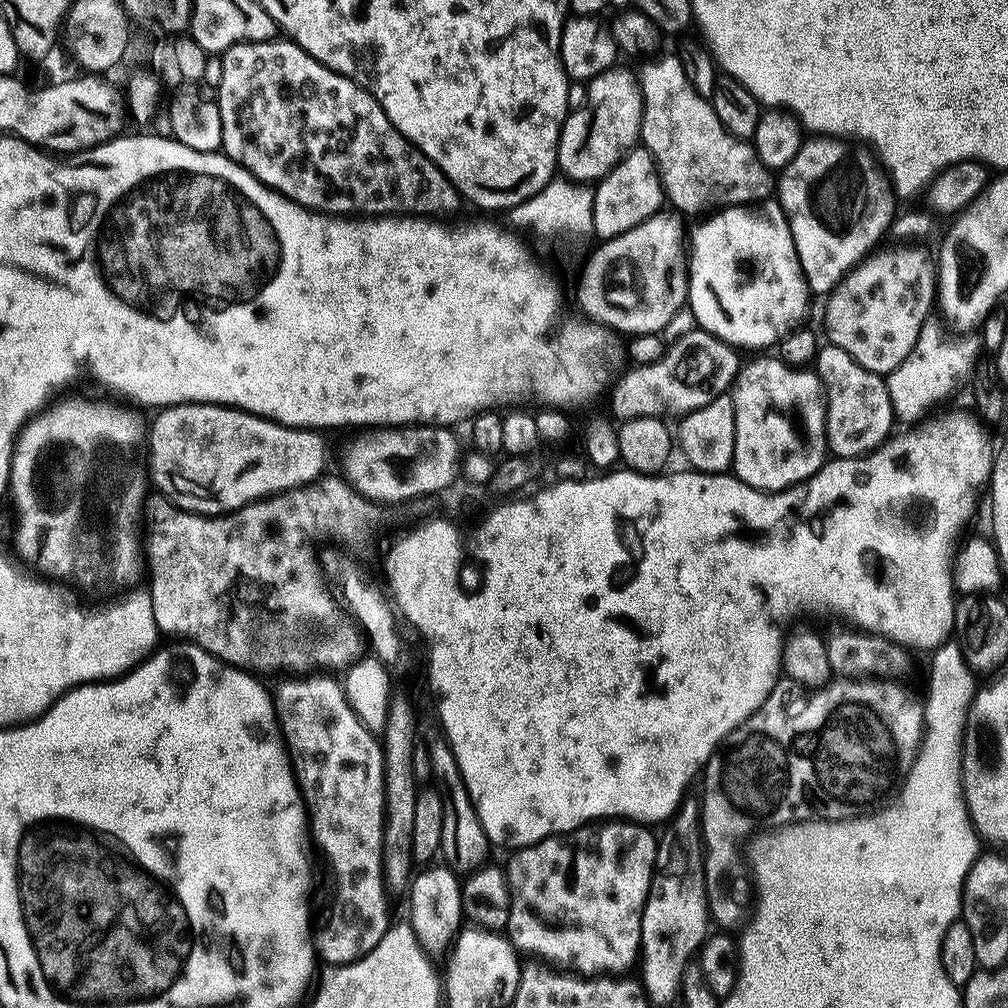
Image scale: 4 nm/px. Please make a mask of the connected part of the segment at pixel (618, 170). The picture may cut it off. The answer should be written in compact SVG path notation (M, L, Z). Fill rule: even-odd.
M637 146L631 152L627 152L607 172L604 179L595 185L592 197L594 198L592 232L600 235L598 237L601 241L612 239L650 219L656 212L661 211L666 200L664 187L660 184L660 175L656 172L656 164L647 148L643 146Z

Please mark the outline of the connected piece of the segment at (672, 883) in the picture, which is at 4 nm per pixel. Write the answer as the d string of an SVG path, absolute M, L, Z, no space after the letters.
M685 799L676 815L667 821L664 837L656 845L656 868L642 914L640 956L644 960L644 991L653 1001L677 999L684 967L704 947L710 935L708 878L704 834L700 830L699 799Z

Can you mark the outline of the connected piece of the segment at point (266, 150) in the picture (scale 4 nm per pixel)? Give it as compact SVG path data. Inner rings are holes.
M287 38L271 40L253 40L247 44L235 44L220 56L222 62L222 82L214 90L214 99L222 114L222 151L235 164L243 166L254 174L266 187L274 192L281 192L285 198L301 204L309 212L323 212L330 216L345 218L379 218L382 216L418 216L421 218L444 218L462 204L462 197L455 186L446 178L446 174L437 164L430 162L426 154L417 150L405 136L392 125L382 106L364 88L353 80L347 80L342 74L330 70L325 64L319 64L306 50L293 44Z

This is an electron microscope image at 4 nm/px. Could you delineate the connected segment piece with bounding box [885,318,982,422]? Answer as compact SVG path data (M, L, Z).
M929 318L918 334L918 342L914 342L914 350L910 350L908 357L887 375L885 384L893 415L899 421L912 422L918 419L938 400L969 381L977 367L976 355L982 352L981 337L976 334L956 335L960 336L951 336L946 329L935 324L935 319Z

